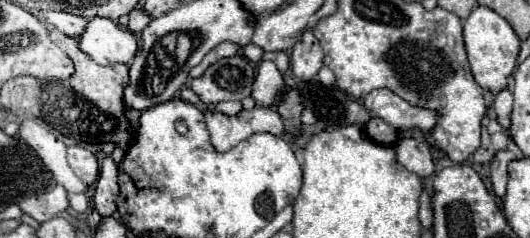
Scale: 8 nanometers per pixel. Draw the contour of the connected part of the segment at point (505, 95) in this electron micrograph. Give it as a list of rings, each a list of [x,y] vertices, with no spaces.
[[[501,90],[495,96],[495,104],[493,104],[495,112],[497,112],[497,122],[501,124],[503,132],[509,136],[509,128],[511,128],[511,108],[513,108],[513,94],[509,90]]]

